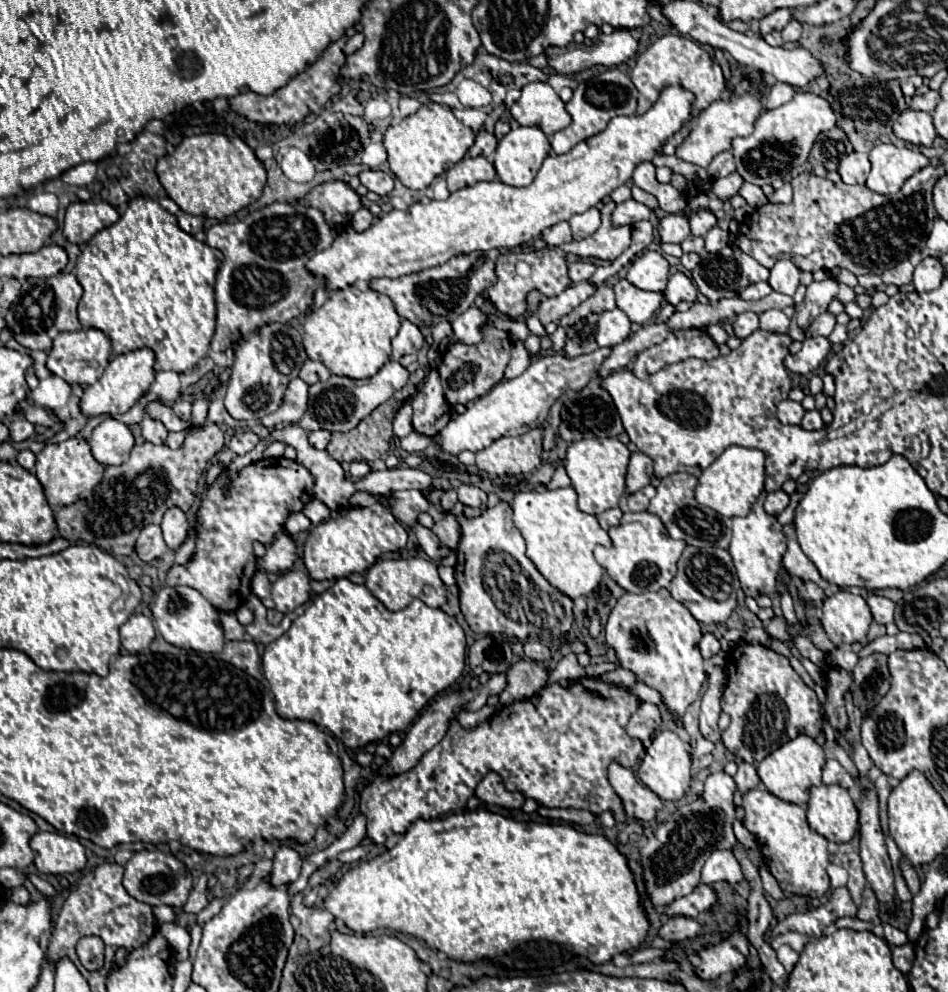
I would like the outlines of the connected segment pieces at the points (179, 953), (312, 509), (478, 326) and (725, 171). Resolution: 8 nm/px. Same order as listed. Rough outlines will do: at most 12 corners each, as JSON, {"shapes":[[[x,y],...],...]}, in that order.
{"shapes":[[[174,922],[160,926],[176,958],[188,958],[188,930]],[[318,498],[304,506],[306,518],[320,524],[330,518],[330,510]],[[470,306],[452,322],[462,344],[484,340],[486,314]],[[720,152],[708,166],[708,176],[728,176],[736,170],[734,154]]]}

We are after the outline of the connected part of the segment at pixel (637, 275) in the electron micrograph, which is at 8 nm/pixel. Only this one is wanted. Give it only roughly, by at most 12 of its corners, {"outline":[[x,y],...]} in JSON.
{"outline":[[644,252],[626,278],[640,290],[662,292],[670,266],[660,252]]}

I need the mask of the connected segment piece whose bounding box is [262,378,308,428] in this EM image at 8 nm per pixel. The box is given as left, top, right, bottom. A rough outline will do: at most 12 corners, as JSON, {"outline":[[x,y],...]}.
{"outline":[[294,378],[278,414],[262,418],[266,428],[298,422],[308,408],[308,384]]}

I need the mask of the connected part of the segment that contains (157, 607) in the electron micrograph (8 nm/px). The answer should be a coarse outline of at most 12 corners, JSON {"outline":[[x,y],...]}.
{"outline":[[164,586],[152,604],[166,642],[222,652],[220,612],[194,588]]}

